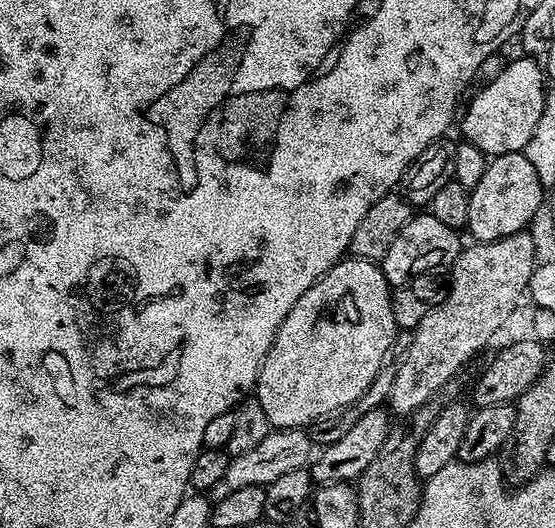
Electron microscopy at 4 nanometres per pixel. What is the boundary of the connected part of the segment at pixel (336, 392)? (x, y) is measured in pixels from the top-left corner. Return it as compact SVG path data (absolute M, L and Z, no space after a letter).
M344 258L338 264L334 264L317 283L309 286L309 290L305 290L305 294L301 294L301 298L297 298L293 310L289 310L285 322L279 328L277 335L275 335L275 341L269 350L269 354L263 359L263 364L259 368L259 378L255 381L253 389L254 399L258 400L261 410L265 410L265 418L269 418L272 429L306 429L314 420L334 416L335 413L343 411L344 408L351 407L361 398L361 394L365 394L365 390L369 390L369 386L373 382L373 378L377 378L381 366L388 363L391 356L391 347L397 335L395 319L393 318L393 306L391 305L392 291L393 289L388 284L382 267L376 261Z

